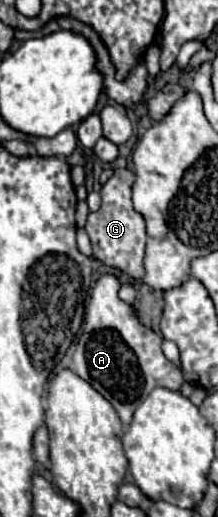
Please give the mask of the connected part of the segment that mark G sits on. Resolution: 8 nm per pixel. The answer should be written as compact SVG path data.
M117 168L115 174L101 188L101 206L97 212L89 212L85 230L93 244L93 256L107 264L109 268L117 268L127 276L143 278L143 256L145 256L145 220L131 206L131 186L135 182L135 174L127 168Z

